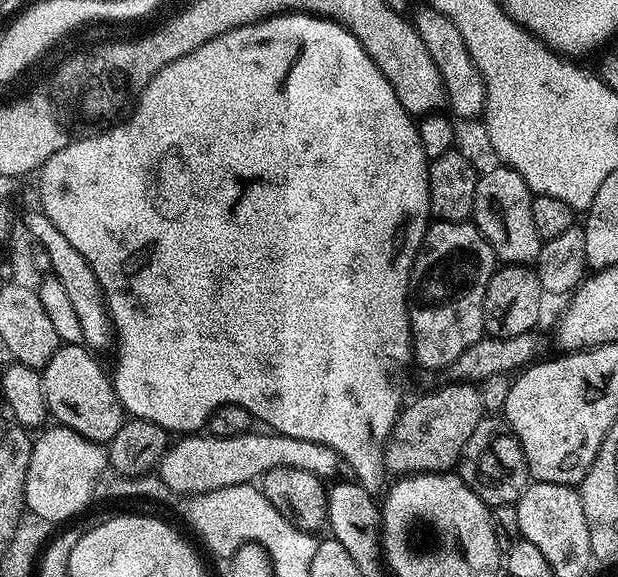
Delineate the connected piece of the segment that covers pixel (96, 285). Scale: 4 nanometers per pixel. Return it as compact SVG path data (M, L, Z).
M42 210L35 211L23 214L22 221L48 253L51 273L56 280L62 283L63 289L69 295L71 305L74 307L74 312L82 322L84 344L92 350L111 345L114 329L108 313L108 304L105 302L104 291L101 283L98 282L97 275L94 274L93 268L86 262L82 254L79 254L78 250L67 241L66 236L50 222L50 218Z

